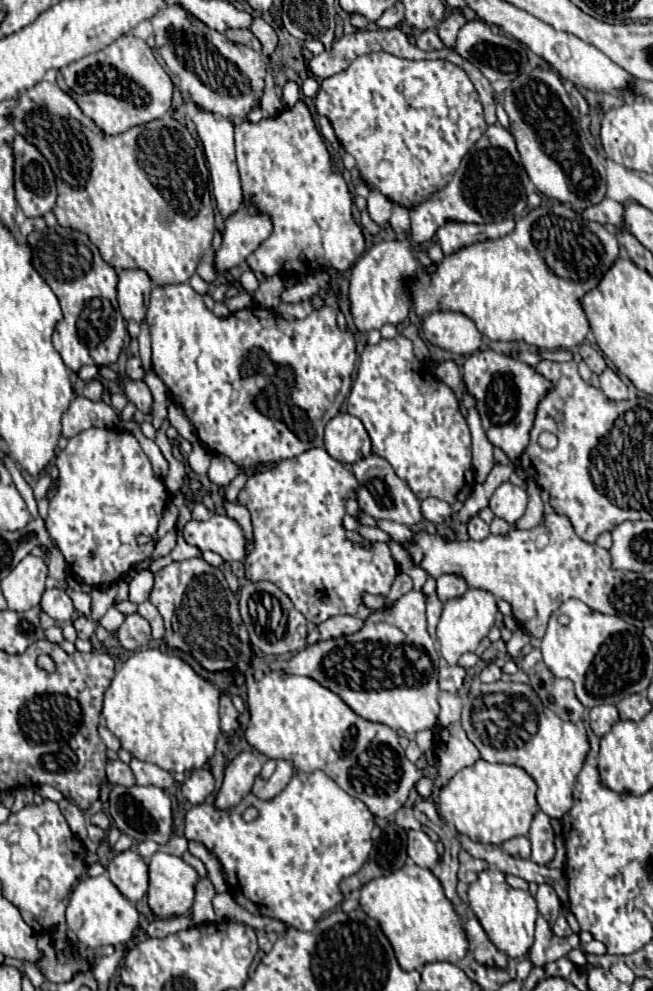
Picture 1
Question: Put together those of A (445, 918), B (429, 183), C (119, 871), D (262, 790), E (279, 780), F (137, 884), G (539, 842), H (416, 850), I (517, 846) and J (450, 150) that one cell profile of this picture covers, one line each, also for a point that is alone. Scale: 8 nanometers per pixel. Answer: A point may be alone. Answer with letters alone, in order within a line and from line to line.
A
B J
C F
D E
G
H
I

